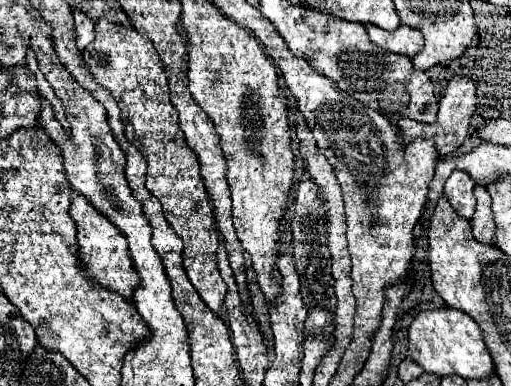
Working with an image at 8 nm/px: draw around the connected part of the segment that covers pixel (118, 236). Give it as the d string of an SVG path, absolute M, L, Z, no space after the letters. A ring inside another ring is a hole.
M73 194L69 214L77 226L79 262L81 262L81 268L87 272L87 278L91 276L93 282L97 282L99 286L105 286L109 292L117 292L125 300L133 298L133 288L137 288L137 270L133 268L133 258L129 254L125 234L79 194Z

